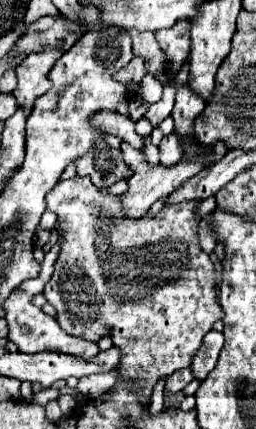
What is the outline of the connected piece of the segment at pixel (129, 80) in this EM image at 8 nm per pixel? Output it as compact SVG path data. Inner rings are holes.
M134 57L124 69L114 73L112 79L116 79L118 83L122 83L128 89L128 99L136 99L140 83L142 83L146 73L148 73L146 71L146 59L144 57Z

